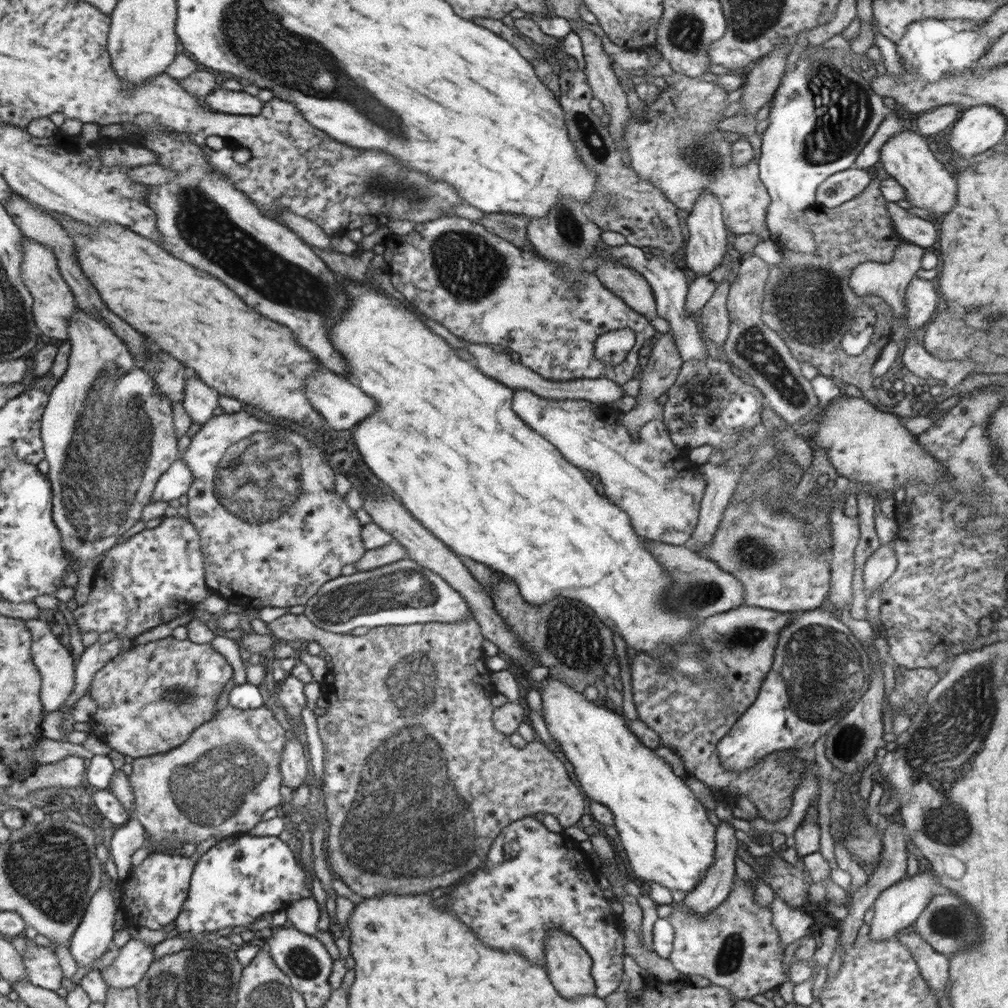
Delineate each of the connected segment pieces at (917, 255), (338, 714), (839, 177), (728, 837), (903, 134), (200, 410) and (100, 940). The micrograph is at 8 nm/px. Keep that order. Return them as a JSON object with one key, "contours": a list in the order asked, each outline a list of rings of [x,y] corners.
{"contours":[[[[902,239],[890,263],[882,264],[868,261],[859,264],[854,268],[849,278],[850,287],[856,295],[862,297],[870,295],[878,296],[891,306],[895,316],[895,325],[893,326],[891,340],[899,345],[900,350],[902,350],[902,346],[904,346],[907,333],[904,303],[904,300],[906,300],[906,288],[908,288],[908,284],[910,284],[910,281],[915,277],[915,274],[921,269],[924,253],[925,249],[921,248],[921,246]]],[[[286,613],[285,615],[276,618],[271,623],[267,624],[270,632],[274,633],[280,640],[300,640],[307,639],[309,642],[317,642],[324,655],[331,656],[332,666],[332,684],[336,684],[336,676],[342,678],[342,672],[348,672],[346,668],[350,668],[350,658],[352,656],[362,656],[362,658],[356,658],[356,660],[362,660],[362,664],[354,664],[354,670],[356,672],[364,672],[368,670],[366,664],[370,664],[372,660],[384,660],[384,662],[392,662],[394,664],[394,670],[388,678],[388,688],[384,690],[378,690],[376,686],[370,686],[370,694],[378,694],[378,698],[382,700],[382,694],[388,694],[386,700],[394,700],[396,706],[404,712],[376,712],[376,714],[370,714],[368,720],[360,720],[360,722],[350,722],[350,712],[346,712],[342,706],[336,706],[336,700],[330,700],[330,688],[328,692],[321,692],[326,701],[332,704],[332,714],[334,714],[334,722],[348,722],[348,732],[336,732],[336,740],[356,740],[358,738],[358,770],[362,772],[362,778],[360,778],[360,786],[356,790],[356,798],[352,802],[352,808],[348,810],[346,814],[346,820],[340,828],[340,834],[338,834],[338,840],[330,840],[330,830],[328,830],[328,845],[340,844],[342,850],[332,850],[325,852],[328,855],[328,862],[330,862],[330,868],[336,872],[339,878],[346,883],[352,892],[361,898],[379,897],[386,892],[396,892],[396,894],[420,894],[420,892],[432,891],[435,888],[450,887],[455,885],[458,880],[466,874],[471,874],[476,869],[479,869],[486,860],[489,849],[493,840],[498,837],[498,833],[511,822],[516,819],[524,818],[528,816],[534,816],[538,812],[545,814],[553,814],[563,828],[574,826],[578,820],[581,820],[584,816],[584,810],[586,810],[586,801],[588,798],[582,791],[578,789],[578,786],[574,785],[574,782],[570,779],[566,772],[564,764],[552,753],[545,744],[536,738],[535,741],[527,743],[524,749],[518,749],[512,746],[509,741],[509,736],[501,734],[494,729],[491,717],[493,716],[495,708],[491,704],[490,698],[496,694],[495,686],[491,681],[491,676],[494,674],[486,667],[485,654],[482,650],[482,642],[484,642],[481,628],[476,619],[472,616],[466,620],[460,622],[451,623],[415,623],[409,625],[385,625],[371,628],[367,634],[356,636],[350,633],[331,633],[327,630],[321,629],[316,626],[304,613],[295,615]]],[[[851,166],[832,174],[819,184],[815,199],[826,208],[840,206],[862,194],[872,179],[866,169]]],[[[721,821],[715,832],[715,861],[698,885],[683,900],[686,908],[698,915],[706,914],[721,905],[733,888],[736,879],[734,858],[738,850],[736,829],[730,823]]],[[[907,129],[901,130],[882,146],[879,161],[891,178],[904,187],[905,199],[911,206],[927,210],[928,214],[944,217],[957,203],[956,178],[944,167],[943,159],[926,136]]],[[[193,374],[186,382],[186,398],[183,406],[193,421],[204,424],[213,417],[214,408],[219,405],[219,392],[204,384]]],[[[112,880],[112,884],[100,887],[99,892],[91,898],[87,912],[68,944],[78,967],[92,970],[95,960],[100,959],[112,946],[115,914],[120,910],[112,890],[119,883],[118,880]]]]}

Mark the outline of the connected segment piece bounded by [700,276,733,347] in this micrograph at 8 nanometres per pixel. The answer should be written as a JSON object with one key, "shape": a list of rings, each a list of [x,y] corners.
{"shape":[[[728,276],[720,281],[718,288],[709,302],[701,308],[702,324],[704,325],[704,332],[708,334],[709,338],[719,347],[725,343],[729,327],[726,322],[727,310],[726,302],[731,289],[732,277]]]}

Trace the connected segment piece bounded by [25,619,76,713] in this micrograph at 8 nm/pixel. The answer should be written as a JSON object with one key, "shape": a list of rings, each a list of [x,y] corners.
{"shape":[[[28,619],[25,622],[27,626],[32,626],[31,634],[36,634],[36,666],[40,666],[39,673],[44,674],[44,706],[48,706],[48,713],[58,711],[74,688],[74,674],[76,674],[74,660],[70,652],[50,632],[48,624],[40,622],[40,619]]]}

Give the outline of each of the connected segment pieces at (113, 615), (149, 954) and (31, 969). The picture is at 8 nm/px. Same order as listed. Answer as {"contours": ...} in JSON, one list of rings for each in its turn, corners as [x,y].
{"contours":[[[[180,515],[163,517],[161,523],[152,529],[143,529],[118,546],[106,551],[93,576],[91,592],[84,605],[74,609],[71,615],[82,633],[114,632],[116,638],[135,638],[149,632],[160,624],[166,624],[183,614],[192,612],[196,604],[209,596],[204,584],[204,555],[201,551],[201,536],[198,528]]],[[[130,939],[119,949],[114,962],[101,970],[102,980],[108,987],[136,987],[154,962],[154,947],[138,939]]],[[[28,938],[27,944],[28,948],[22,959],[30,984],[46,990],[58,990],[62,984],[62,970],[58,966],[58,958],[52,952],[52,947],[38,945]]]]}

